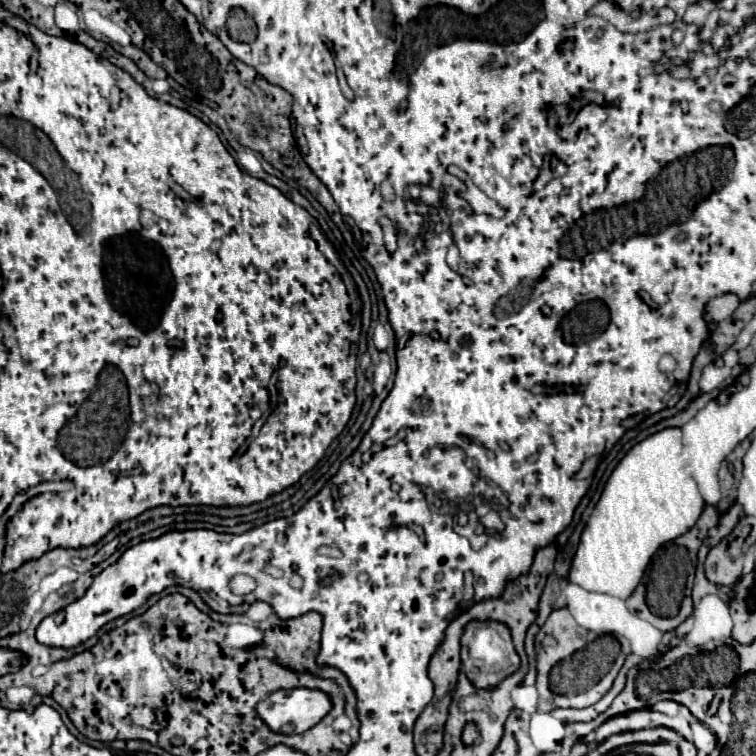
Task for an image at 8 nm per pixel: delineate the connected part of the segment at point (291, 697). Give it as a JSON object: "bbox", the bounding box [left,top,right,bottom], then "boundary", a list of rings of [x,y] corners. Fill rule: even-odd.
{"bbox":[256,689,332,733],"boundary":[[[280,689],[256,705],[258,717],[274,733],[304,733],[314,727],[332,703],[326,693],[312,689]]]}

